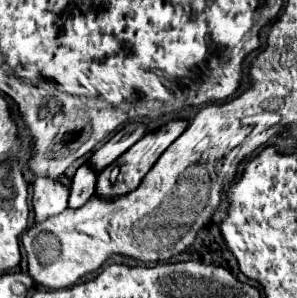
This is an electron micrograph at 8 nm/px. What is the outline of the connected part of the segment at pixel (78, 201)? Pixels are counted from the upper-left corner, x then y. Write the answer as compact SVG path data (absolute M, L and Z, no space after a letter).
M84 163L72 179L72 189L70 189L72 193L70 193L68 205L74 209L82 207L96 193L96 179L98 179L98 173L92 169L92 165Z

